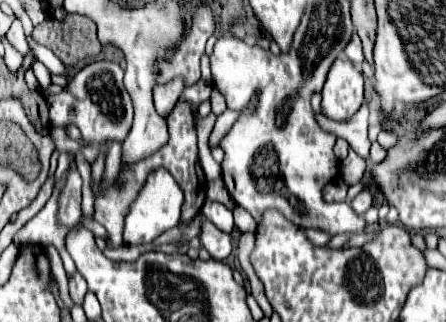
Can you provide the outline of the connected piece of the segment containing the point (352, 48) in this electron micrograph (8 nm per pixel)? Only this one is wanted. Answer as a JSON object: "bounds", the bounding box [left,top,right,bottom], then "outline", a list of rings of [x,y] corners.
{"bounds":[345,34,365,66],"outline":[[[353,34],[351,42],[347,44],[347,48],[345,48],[345,56],[347,56],[347,58],[355,64],[355,66],[361,66],[361,64],[363,64],[365,56],[363,56],[363,50],[361,50],[361,40],[359,40],[359,36],[357,36],[357,34]]]}

